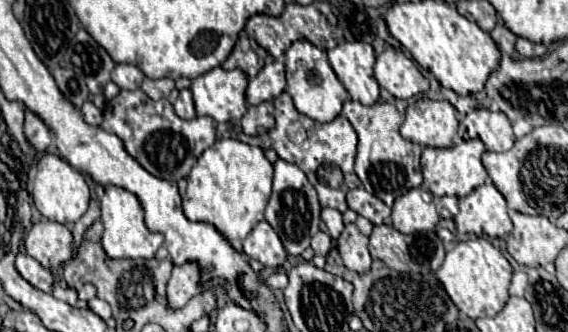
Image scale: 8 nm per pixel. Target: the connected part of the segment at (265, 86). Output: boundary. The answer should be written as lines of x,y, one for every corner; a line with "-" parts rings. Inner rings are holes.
281,60
267,62
261,72
249,80
247,104
261,104
275,100
285,90
285,66

